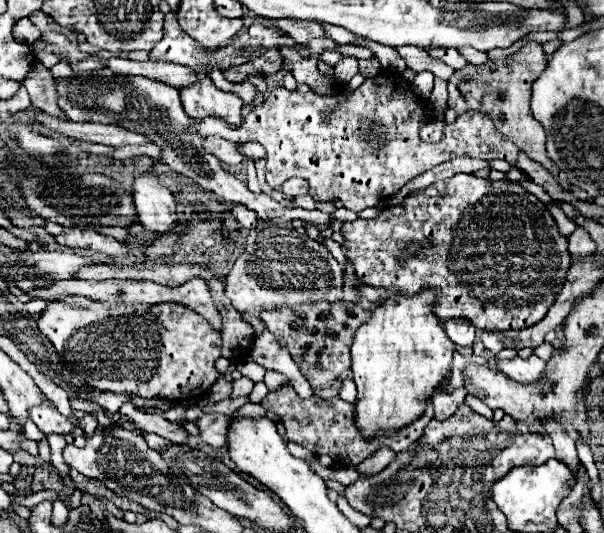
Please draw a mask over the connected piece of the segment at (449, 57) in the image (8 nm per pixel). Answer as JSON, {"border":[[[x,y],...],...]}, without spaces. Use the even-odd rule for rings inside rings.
{"border":[[[436,48],[436,50],[428,50],[434,58],[440,58],[440,60],[444,60],[448,66],[452,66],[454,70],[460,70],[460,68],[464,68],[466,64],[468,64],[468,60],[458,52],[458,50],[454,50],[454,48]]]}

